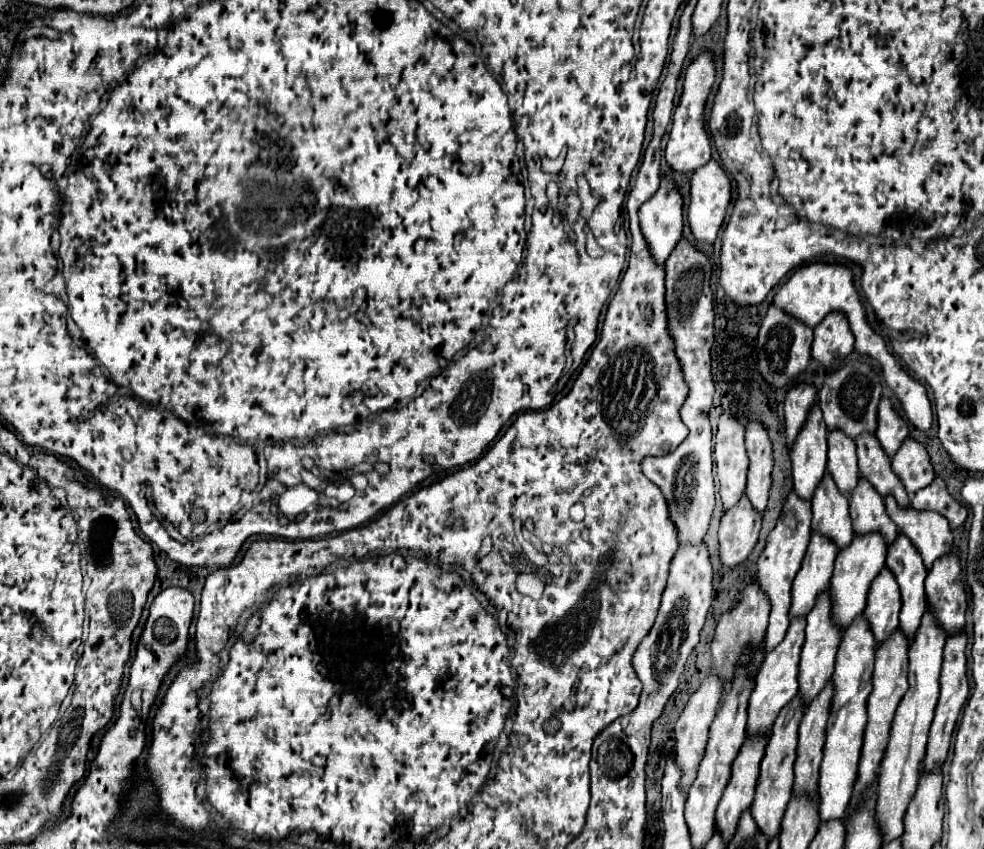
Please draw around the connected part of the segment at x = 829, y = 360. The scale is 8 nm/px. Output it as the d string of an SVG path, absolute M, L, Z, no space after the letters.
M829 312L821 324L815 328L815 340L811 348L811 356L823 366L841 366L845 358L853 352L855 336L845 320L843 312Z

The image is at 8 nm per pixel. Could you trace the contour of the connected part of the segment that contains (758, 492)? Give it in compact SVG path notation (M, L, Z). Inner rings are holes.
M749 420L745 432L745 444L749 454L749 474L747 474L747 496L751 504L763 512L767 506L767 496L771 488L771 440L767 436L767 428L761 420Z

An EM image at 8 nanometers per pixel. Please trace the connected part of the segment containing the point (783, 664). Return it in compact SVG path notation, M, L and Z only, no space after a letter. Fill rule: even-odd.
M805 618L791 620L791 626L785 634L785 640L773 648L773 652L765 654L765 664L761 664L759 674L757 674L757 684L755 690L749 698L749 722L747 722L747 736L753 734L769 734L773 728L773 722L781 708L797 694L797 664L799 664L799 654L805 638Z

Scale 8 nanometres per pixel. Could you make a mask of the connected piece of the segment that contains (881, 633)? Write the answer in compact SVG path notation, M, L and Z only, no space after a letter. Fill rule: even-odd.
M883 568L881 576L877 576L877 580L869 586L869 600L863 614L869 620L879 644L885 642L887 636L899 626L899 610L901 594L897 588L897 580L893 580L893 572L889 568Z

